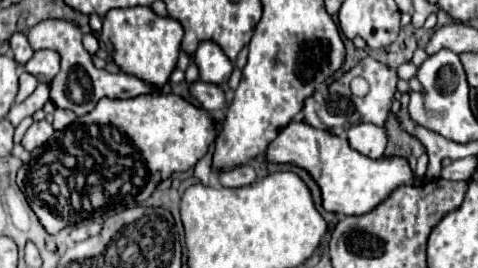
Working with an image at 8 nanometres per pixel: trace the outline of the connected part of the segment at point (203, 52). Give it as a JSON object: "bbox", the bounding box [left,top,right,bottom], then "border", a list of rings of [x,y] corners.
{"bbox":[194,42,234,84],"border":[[[202,42],[196,50],[194,62],[200,70],[200,80],[210,82],[210,84],[228,82],[228,78],[234,70],[232,60],[214,42]]]}

